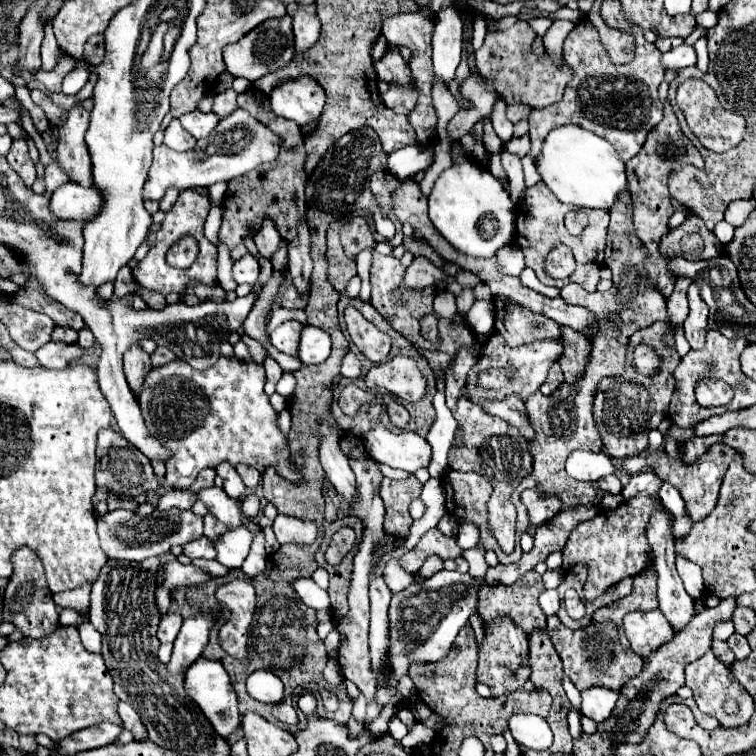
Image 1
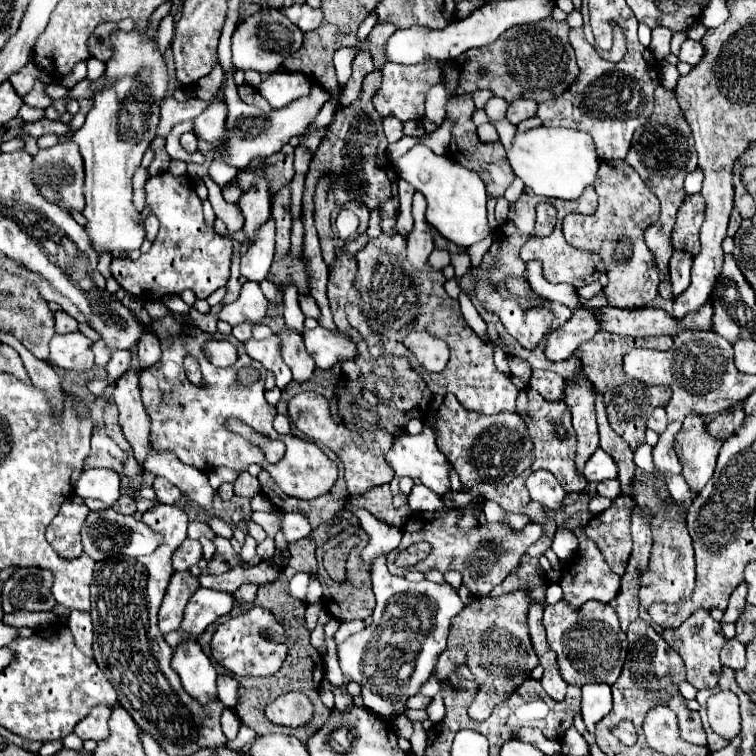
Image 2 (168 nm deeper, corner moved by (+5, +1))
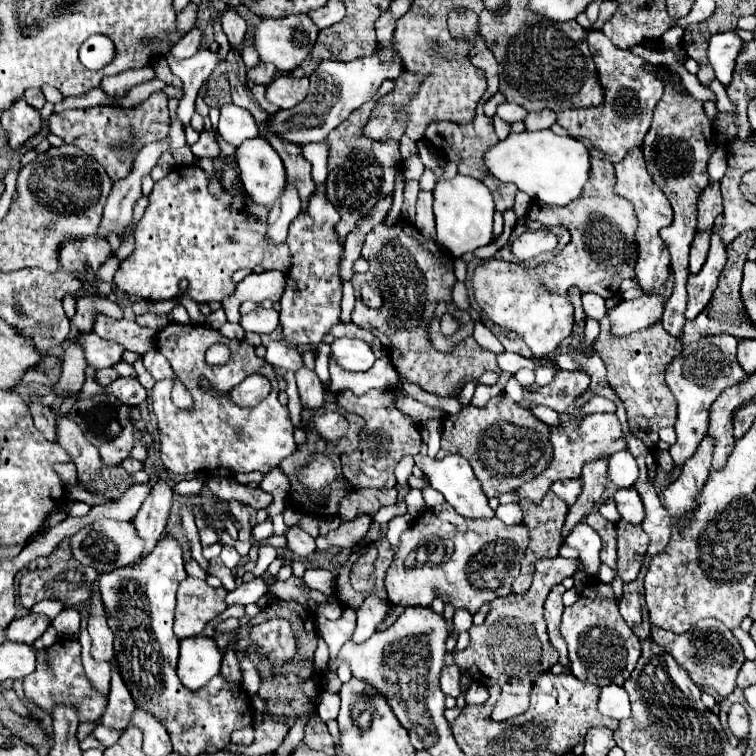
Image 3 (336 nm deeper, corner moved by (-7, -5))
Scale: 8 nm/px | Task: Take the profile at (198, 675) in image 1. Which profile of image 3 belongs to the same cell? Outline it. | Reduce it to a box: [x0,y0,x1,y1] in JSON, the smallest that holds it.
[178,636,222,690]

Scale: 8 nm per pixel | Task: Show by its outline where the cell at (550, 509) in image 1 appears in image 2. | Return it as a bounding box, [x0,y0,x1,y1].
[526,470,564,510]

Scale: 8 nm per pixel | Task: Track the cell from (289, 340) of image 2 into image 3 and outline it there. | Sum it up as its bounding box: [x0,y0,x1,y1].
[296,370,324,410]

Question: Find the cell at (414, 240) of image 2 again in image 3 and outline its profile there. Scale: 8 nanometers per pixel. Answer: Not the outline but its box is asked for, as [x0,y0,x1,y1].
[414,190,436,238]

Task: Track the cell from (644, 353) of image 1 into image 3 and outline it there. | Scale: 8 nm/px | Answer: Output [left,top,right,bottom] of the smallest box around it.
[666,334,746,466]

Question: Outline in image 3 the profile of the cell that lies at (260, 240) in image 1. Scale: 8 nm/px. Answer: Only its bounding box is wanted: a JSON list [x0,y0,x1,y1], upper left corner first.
[236,136,286,208]

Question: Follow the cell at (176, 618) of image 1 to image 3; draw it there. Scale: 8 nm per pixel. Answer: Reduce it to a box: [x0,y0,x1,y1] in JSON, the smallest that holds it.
[174,578,226,640]

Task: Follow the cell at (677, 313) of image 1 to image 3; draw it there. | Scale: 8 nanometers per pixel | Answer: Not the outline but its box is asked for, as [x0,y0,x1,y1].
[690,228,712,274]

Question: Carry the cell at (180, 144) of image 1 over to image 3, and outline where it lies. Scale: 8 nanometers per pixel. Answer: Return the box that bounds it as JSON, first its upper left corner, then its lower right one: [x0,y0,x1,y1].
[190,128,220,158]

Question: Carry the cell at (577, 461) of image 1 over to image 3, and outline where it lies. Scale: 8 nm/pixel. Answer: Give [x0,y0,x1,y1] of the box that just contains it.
[608,450,638,488]

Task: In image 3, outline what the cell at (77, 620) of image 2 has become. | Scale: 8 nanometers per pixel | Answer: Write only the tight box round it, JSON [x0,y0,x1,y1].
[80,628,110,696]

